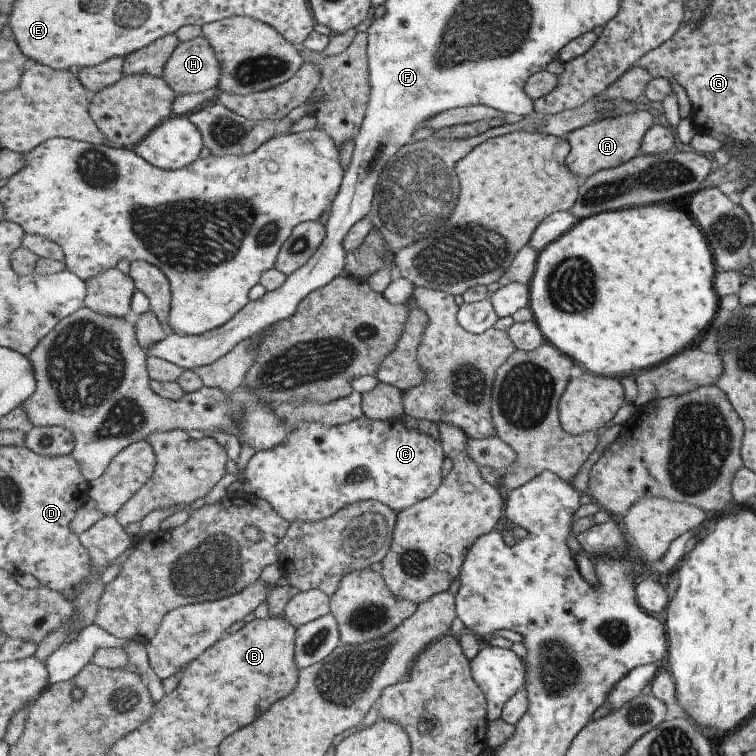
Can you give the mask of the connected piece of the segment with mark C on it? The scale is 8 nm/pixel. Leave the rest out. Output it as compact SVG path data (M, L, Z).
M363 415L340 425L300 423L284 443L257 451L249 459L244 470L243 492L268 500L290 523L318 523L361 501L379 501L400 513L438 491L443 484L446 458L442 441L431 433L408 427L402 420L403 417L372 419Z

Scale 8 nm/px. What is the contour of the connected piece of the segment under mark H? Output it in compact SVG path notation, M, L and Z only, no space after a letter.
M207 37L185 40L170 56L164 70L164 79L177 95L203 94L217 87L221 64Z

